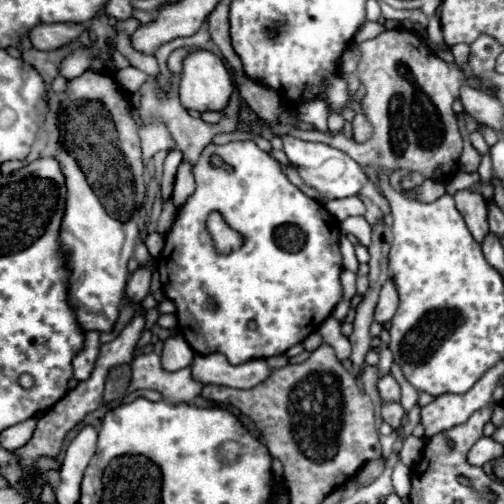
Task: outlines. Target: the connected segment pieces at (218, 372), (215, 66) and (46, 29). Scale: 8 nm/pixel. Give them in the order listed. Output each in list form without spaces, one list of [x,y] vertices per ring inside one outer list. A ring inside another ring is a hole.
[[[194,354],[190,370],[192,370],[192,378],[204,386],[214,384],[214,386],[230,386],[230,388],[254,388],[270,374],[270,368],[262,358],[250,360],[248,364],[240,364],[240,366],[230,366],[228,360],[220,354],[212,354],[212,356]]]
[[[194,48],[190,50],[184,60],[182,60],[182,76],[180,76],[180,104],[188,110],[196,110],[196,112],[206,112],[206,110],[216,110],[220,112],[228,100],[230,94],[234,90],[234,82],[232,76],[228,72],[228,68],[224,66],[224,60],[218,58],[216,54],[212,54],[210,50],[202,50],[202,48]]]
[[[38,24],[30,30],[28,38],[34,48],[38,50],[56,50],[70,40],[78,38],[78,34],[84,30],[82,24]]]

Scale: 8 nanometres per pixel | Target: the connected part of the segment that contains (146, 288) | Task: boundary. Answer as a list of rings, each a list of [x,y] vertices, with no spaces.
[[[150,266],[150,268],[138,268],[132,276],[130,276],[130,280],[128,280],[128,284],[126,284],[126,298],[132,302],[132,304],[140,304],[146,296],[148,296],[148,292],[150,292],[150,276],[152,276],[152,270],[154,270],[156,266]]]

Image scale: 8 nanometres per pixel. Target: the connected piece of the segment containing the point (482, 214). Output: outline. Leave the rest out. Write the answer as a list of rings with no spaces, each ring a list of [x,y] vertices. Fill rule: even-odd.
[[[460,190],[454,194],[454,202],[458,212],[464,216],[464,222],[470,230],[470,234],[482,242],[482,238],[488,234],[488,222],[486,222],[486,200],[472,192],[472,190]]]

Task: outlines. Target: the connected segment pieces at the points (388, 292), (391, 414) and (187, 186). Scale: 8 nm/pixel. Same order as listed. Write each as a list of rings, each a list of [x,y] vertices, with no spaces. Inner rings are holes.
[[[388,280],[384,286],[382,286],[382,292],[380,292],[380,300],[378,300],[378,306],[376,306],[376,312],[374,312],[374,320],[378,324],[388,324],[396,312],[396,288],[392,288],[392,280]]]
[[[382,404],[382,418],[394,428],[394,432],[398,432],[402,424],[402,416],[404,416],[404,410],[400,404]]]
[[[182,160],[182,164],[178,166],[178,176],[176,176],[176,184],[174,184],[174,194],[172,200],[176,204],[176,208],[180,208],[180,204],[184,204],[184,200],[194,192],[194,174],[192,174],[192,164],[188,160]]]

